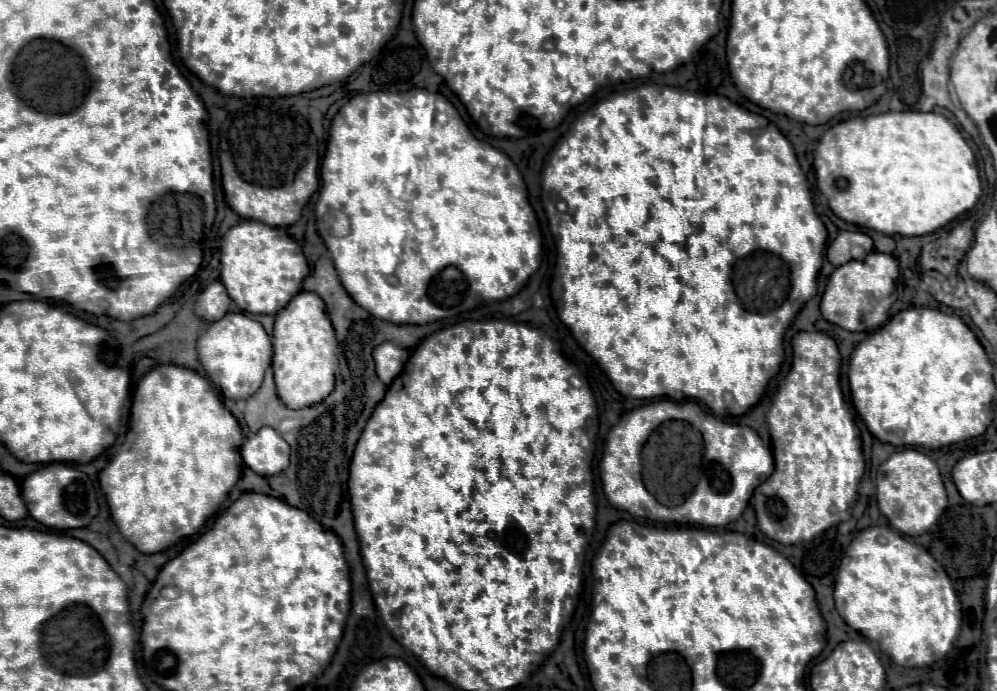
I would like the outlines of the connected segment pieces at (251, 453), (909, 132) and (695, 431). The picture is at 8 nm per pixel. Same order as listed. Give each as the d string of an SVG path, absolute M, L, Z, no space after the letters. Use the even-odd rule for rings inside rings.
M261 428L241 446L245 466L249 466L253 472L261 476L283 472L289 466L289 454L289 444L273 428Z
M905 110L843 120L821 136L813 166L817 172L819 190L829 200L829 208L841 220L889 236L931 234L957 218L961 212L973 208L981 196L981 180L973 150L957 126L937 112Z
M667 398L625 412L609 430L599 464L603 492L615 508L639 518L701 526L727 526L735 522L749 505L757 486L773 474L773 468L772 450L761 442L753 428L727 424L705 412L695 400Z

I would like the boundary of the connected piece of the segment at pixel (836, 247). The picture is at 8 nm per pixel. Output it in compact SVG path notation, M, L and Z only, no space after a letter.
M839 232L827 248L827 260L833 266L841 266L853 258L863 258L873 250L873 240L865 232Z

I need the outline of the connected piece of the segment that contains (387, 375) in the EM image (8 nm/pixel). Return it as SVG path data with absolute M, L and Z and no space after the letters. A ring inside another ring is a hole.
M383 342L373 350L373 360L375 360L375 372L379 380L389 386L397 374L401 374L403 364L409 358L409 350L399 348L391 342Z

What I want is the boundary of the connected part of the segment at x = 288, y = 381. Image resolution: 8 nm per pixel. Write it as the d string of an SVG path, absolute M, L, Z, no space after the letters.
M299 292L277 312L273 332L273 372L277 394L289 408L305 408L321 402L335 386L337 338L325 312L325 302L315 292Z

